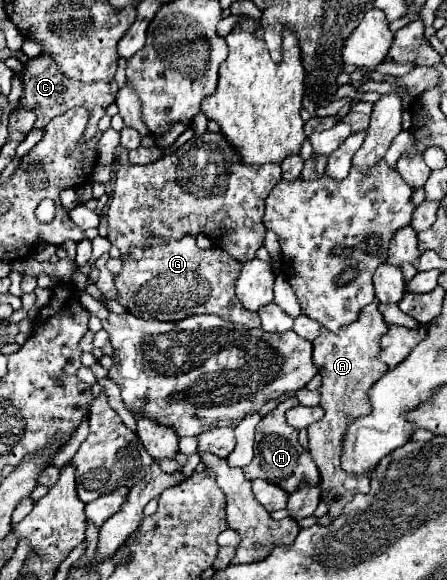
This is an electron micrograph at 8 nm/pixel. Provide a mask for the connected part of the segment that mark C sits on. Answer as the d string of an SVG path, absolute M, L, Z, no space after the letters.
M38 56L32 58L26 64L26 70L20 74L24 80L24 94L22 94L22 102L26 106L26 110L34 110L38 120L36 120L36 128L46 126L54 116L64 114L66 110L74 108L74 106L82 106L90 112L90 124L98 124L98 120L106 114L106 108L114 102L112 94L110 94L110 86L106 82L94 82L94 84L84 84L78 80L70 80L66 78L60 68L46 56Z

